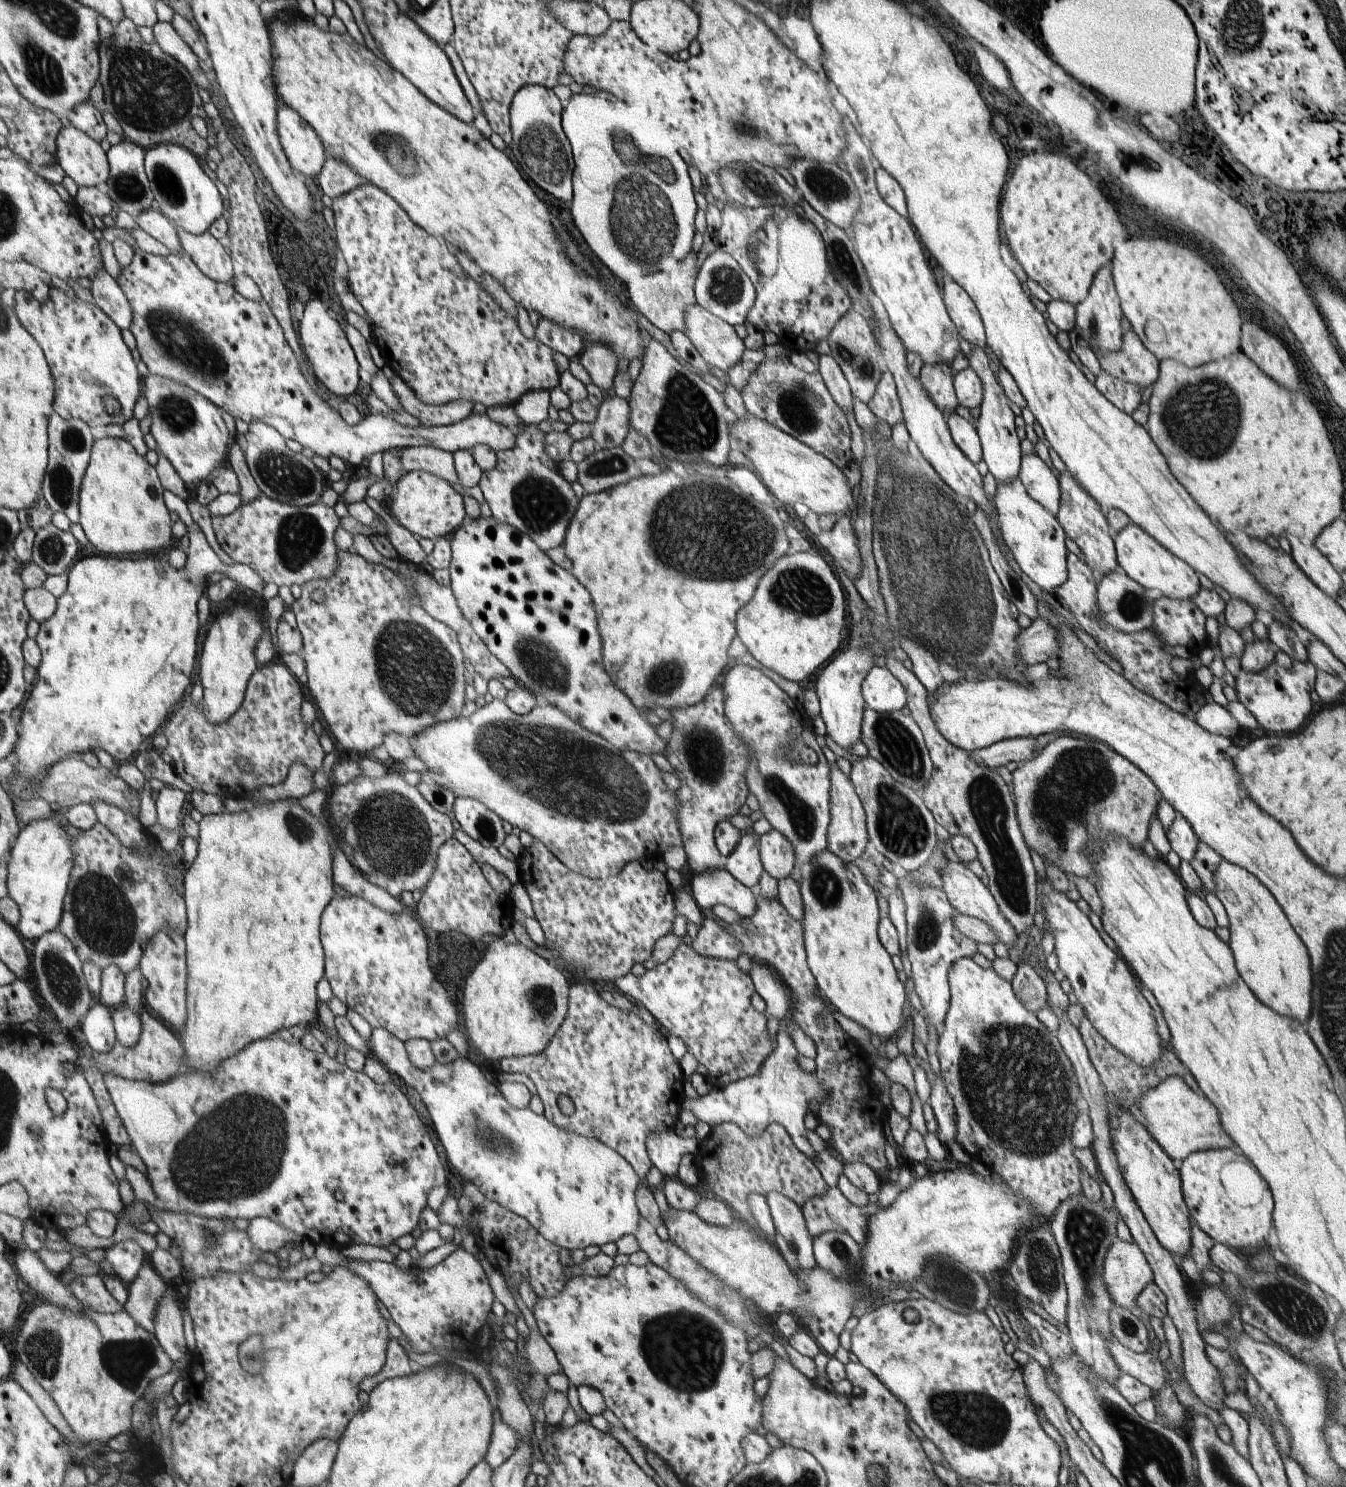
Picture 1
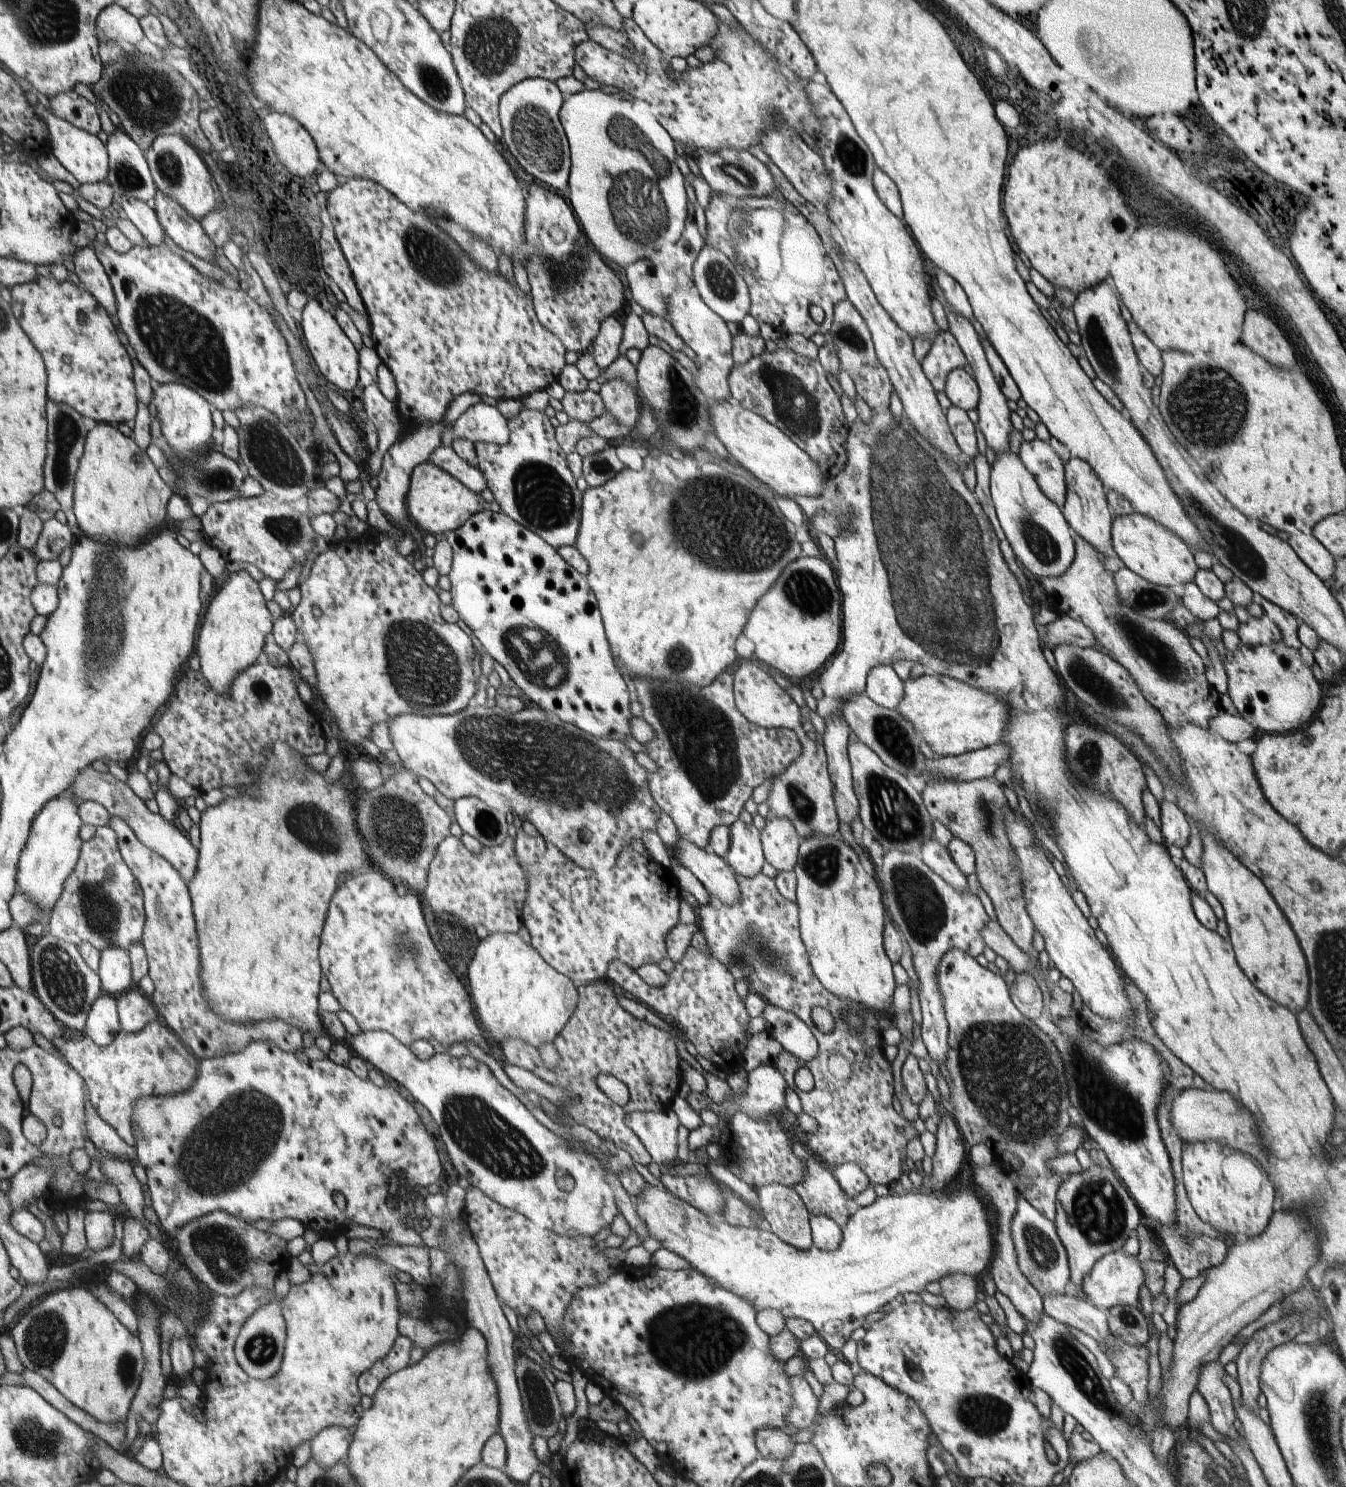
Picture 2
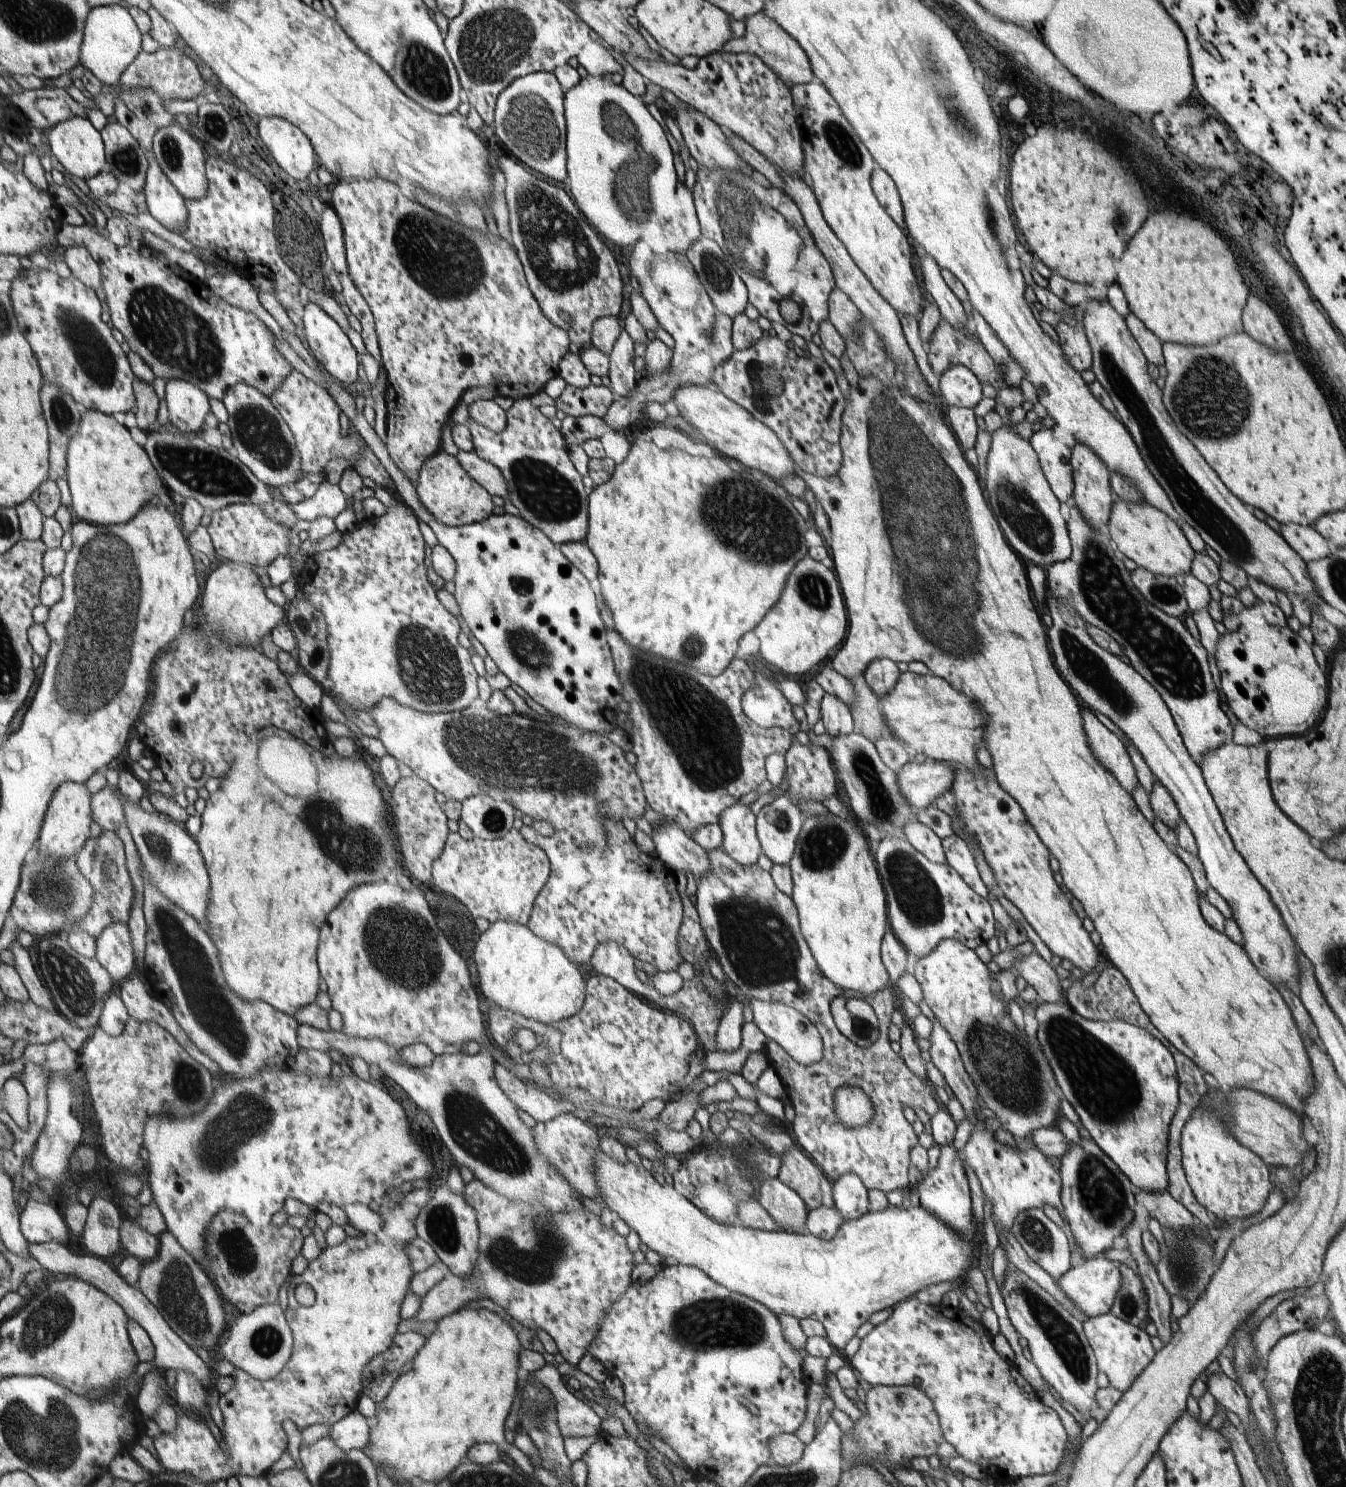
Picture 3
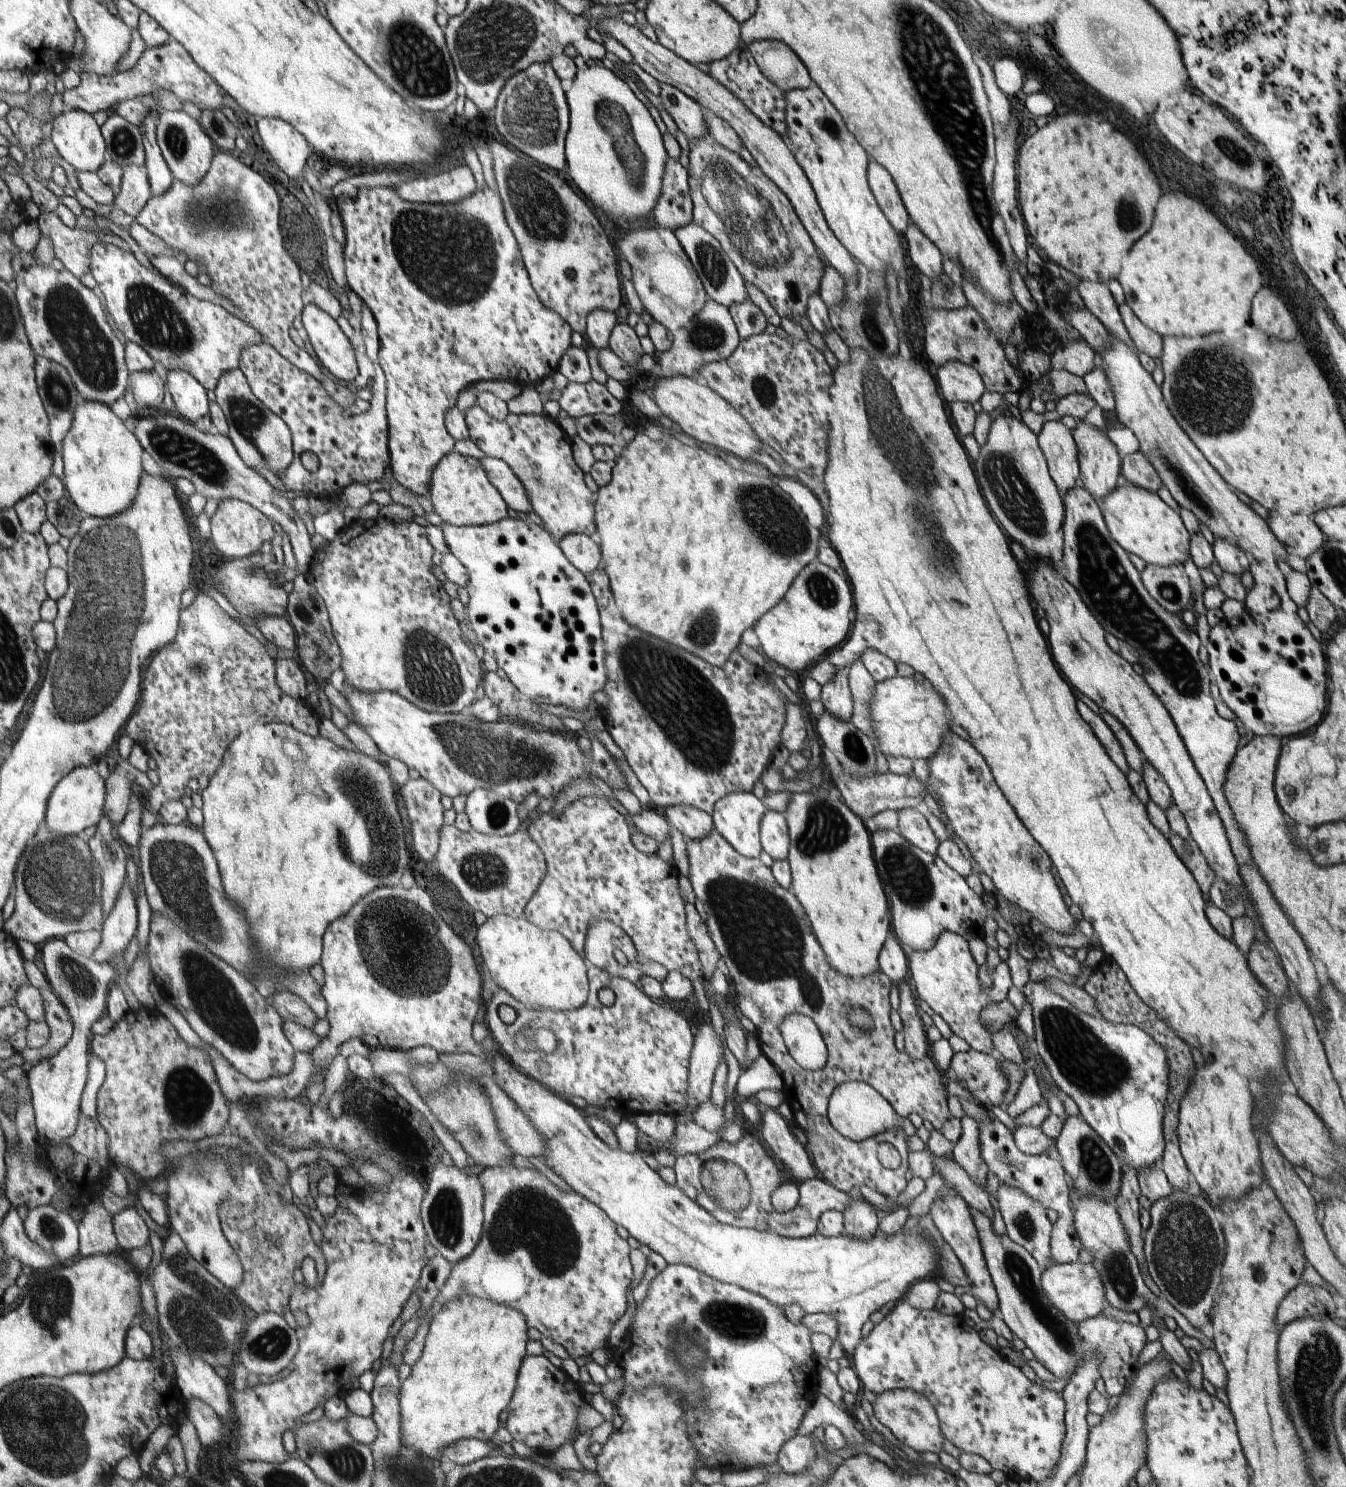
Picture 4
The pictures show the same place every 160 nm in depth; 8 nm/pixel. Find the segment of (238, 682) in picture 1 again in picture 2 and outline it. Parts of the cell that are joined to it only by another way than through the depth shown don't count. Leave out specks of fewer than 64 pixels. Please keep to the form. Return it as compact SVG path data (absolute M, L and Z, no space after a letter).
M234 569L227 571L228 579L220 590L214 594L206 610L205 621L198 633L198 662L200 672L205 680L218 693L232 689L232 684L238 674L256 663L262 654L266 636L272 632L274 618L266 608L264 592L260 592L256 580L247 571Z

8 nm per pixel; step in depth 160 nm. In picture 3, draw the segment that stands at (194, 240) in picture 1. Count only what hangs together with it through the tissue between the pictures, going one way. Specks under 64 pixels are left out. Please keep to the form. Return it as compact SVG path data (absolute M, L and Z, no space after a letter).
M152 158L143 188L148 212L167 229L179 234L187 221L185 198L163 173L159 162Z

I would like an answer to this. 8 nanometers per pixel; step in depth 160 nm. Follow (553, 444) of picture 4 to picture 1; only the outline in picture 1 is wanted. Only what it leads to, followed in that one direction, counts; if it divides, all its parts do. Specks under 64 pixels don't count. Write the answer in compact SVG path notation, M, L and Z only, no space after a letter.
M524 424L522 430L515 429L515 432L515 445L497 452L495 468L482 471L479 486L495 519L530 535L543 551L547 551L565 541L567 528L580 501L572 483L559 471L559 464L545 450L544 432L538 425Z

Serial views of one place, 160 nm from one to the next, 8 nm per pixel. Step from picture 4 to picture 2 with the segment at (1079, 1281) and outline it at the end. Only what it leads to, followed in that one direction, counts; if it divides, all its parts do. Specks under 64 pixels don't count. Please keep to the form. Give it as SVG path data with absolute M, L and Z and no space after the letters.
M1118 1250L1104 1255L1092 1265L1090 1272L1084 1278L1082 1290L1084 1298L1095 1307L1104 1306L1110 1310L1112 1307L1130 1305L1142 1310L1138 1301L1138 1292L1144 1282L1144 1271L1137 1257L1128 1256L1122 1250Z

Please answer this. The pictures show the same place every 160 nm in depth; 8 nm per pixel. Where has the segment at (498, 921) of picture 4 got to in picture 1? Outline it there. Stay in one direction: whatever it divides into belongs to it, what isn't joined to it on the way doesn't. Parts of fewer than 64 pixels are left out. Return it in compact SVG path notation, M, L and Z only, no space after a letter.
M502 938L488 943L483 958L467 976L463 990L463 1031L469 1044L479 1050L484 1058L488 1058L488 1062L541 1053L565 1022L570 989L560 969L550 966L547 960L524 944L506 943Z

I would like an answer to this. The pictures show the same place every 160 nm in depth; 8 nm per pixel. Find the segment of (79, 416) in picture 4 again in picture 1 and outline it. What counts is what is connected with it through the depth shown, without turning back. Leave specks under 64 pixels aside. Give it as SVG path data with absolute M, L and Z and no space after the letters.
M125 438L94 439L89 463L79 490L80 526L89 542L104 554L110 552L112 556L117 557L146 554L146 552L155 554L158 550L166 548L172 538L172 520L170 520L168 508L164 506L162 492L164 492L164 488L156 476L154 465L151 465L145 456L139 455Z

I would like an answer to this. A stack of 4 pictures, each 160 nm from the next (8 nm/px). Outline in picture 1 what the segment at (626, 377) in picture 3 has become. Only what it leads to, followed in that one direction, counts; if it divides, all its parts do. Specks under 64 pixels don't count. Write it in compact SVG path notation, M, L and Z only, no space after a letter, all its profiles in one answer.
M610 396L598 410L591 434L597 450L620 447L631 427L629 399Z

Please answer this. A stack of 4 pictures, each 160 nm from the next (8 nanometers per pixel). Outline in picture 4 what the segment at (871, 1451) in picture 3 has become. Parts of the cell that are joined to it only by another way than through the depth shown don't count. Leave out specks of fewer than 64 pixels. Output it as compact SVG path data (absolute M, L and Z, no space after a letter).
M896 1389L877 1395L876 1404L873 1406L878 1420L890 1429L904 1444L910 1445L919 1453L934 1452L939 1454L944 1444L939 1418L932 1403L921 1394L908 1389Z

